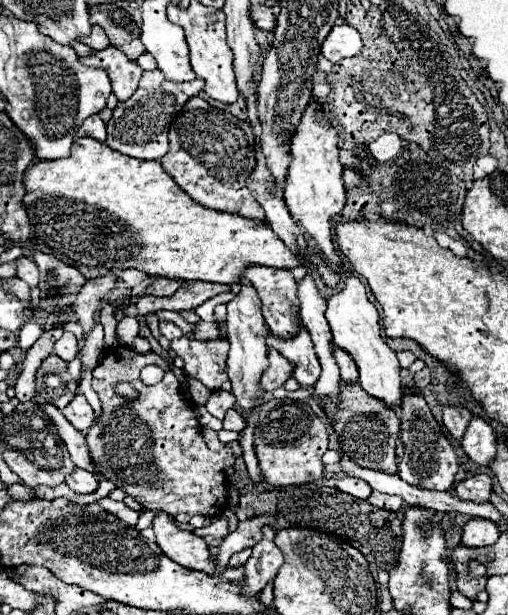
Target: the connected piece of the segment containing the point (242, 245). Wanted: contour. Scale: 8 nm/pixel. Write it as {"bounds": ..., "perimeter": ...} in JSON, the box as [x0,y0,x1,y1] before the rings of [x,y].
{"bounds":[23,137,341,287],"perimeter":[[[83,137],[83,139],[75,139],[73,147],[71,147],[71,157],[69,159],[55,159],[55,161],[35,161],[31,165],[29,171],[25,171],[25,189],[27,195],[23,199],[27,211],[29,211],[29,219],[33,225],[33,231],[39,235],[37,239],[43,239],[49,247],[53,247],[55,251],[67,255],[71,261],[79,263],[79,265],[91,265],[91,267],[107,267],[107,269],[139,269],[147,275],[159,275],[159,277],[169,277],[169,279],[181,279],[181,281],[211,281],[211,283],[225,283],[225,285],[233,285],[233,283],[241,283],[243,279],[243,271],[251,265],[261,265],[261,267],[273,267],[273,269],[295,269],[299,265],[303,265],[305,261],[313,263],[319,269],[319,275],[323,279],[323,283],[327,287],[337,287],[341,281],[341,275],[335,273],[323,259],[319,253],[315,251],[301,251],[299,255],[293,253],[269,227],[269,223],[261,223],[257,219],[247,219],[241,215],[231,215],[225,211],[215,211],[215,209],[207,209],[203,205],[199,205],[197,201],[193,201],[175,181],[173,177],[161,167],[159,161],[141,161],[135,157],[125,157],[117,151],[113,151],[111,147],[107,147],[101,141],[95,141],[91,137]]]}

